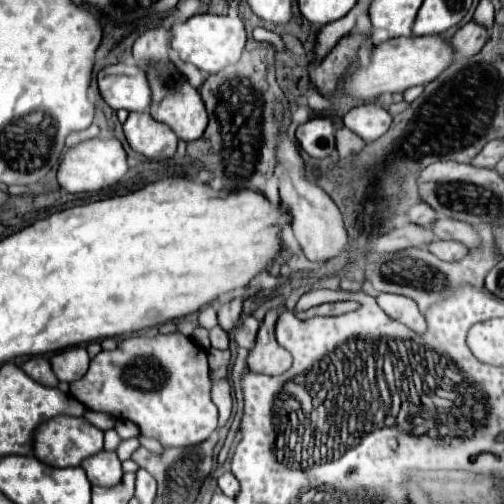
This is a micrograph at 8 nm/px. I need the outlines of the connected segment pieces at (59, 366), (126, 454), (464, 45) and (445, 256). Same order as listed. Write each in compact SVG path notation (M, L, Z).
M82 346L68 348L50 356L52 370L60 378L60 382L74 382L82 378L88 370L88 362L90 362L88 352Z
M130 438L130 440L122 440L120 442L120 446L118 446L118 458L124 462L124 460L128 460L130 456L132 456L132 452L136 450L140 446L140 442L138 442L138 438Z
M468 22L464 24L452 38L452 46L456 50L456 54L460 56L474 56L482 50L482 46L486 44L486 40L490 38L490 30L484 26L478 26L476 22Z
M436 240L436 242L428 244L428 250L432 254L436 254L440 260L448 260L448 262L456 262L458 260L458 246L456 246L456 242Z

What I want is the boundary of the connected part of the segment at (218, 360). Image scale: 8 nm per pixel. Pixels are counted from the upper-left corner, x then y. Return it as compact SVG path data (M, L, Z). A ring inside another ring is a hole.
M208 350L210 362L210 378L212 380L226 380L228 378L228 364L230 364L230 350Z

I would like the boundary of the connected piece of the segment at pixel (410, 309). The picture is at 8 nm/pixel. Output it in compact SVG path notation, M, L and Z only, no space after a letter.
M380 294L376 298L376 302L392 320L402 322L404 326L408 326L416 334L426 332L426 320L422 318L414 300L410 300L406 296L398 296L398 294Z

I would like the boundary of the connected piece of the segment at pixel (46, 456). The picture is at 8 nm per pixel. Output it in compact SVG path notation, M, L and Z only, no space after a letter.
M58 416L50 418L50 422L42 422L38 430L34 430L34 456L54 468L68 468L68 466L78 466L84 458L96 454L102 450L102 430L96 426L90 426L84 418L74 418L74 416Z

